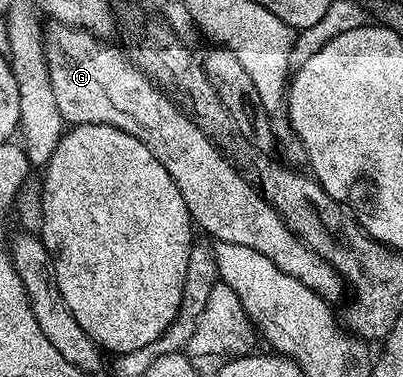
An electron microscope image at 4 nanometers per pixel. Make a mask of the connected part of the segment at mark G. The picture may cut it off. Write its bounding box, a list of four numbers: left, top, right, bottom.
[43,22,346,302]

